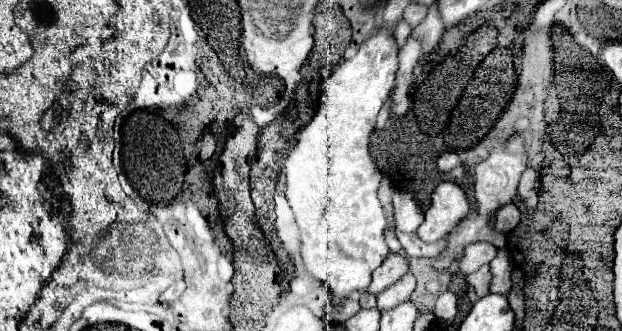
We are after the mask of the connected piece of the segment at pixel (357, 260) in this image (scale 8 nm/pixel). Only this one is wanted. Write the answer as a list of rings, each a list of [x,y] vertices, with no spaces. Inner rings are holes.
[[[378,28],[362,46],[356,56],[346,60],[330,78],[326,92],[322,94],[322,106],[318,114],[306,124],[300,132],[296,148],[288,156],[288,174],[286,174],[286,200],[296,216],[302,240],[302,260],[310,276],[330,286],[332,304],[340,306],[342,300],[354,290],[366,290],[372,278],[372,272],[388,258],[390,250],[384,240],[386,220],[382,206],[378,202],[376,190],[382,178],[382,172],[376,166],[374,158],[368,152],[368,138],[376,126],[376,116],[384,106],[388,94],[394,88],[394,76],[398,70],[398,44],[388,28]]]

